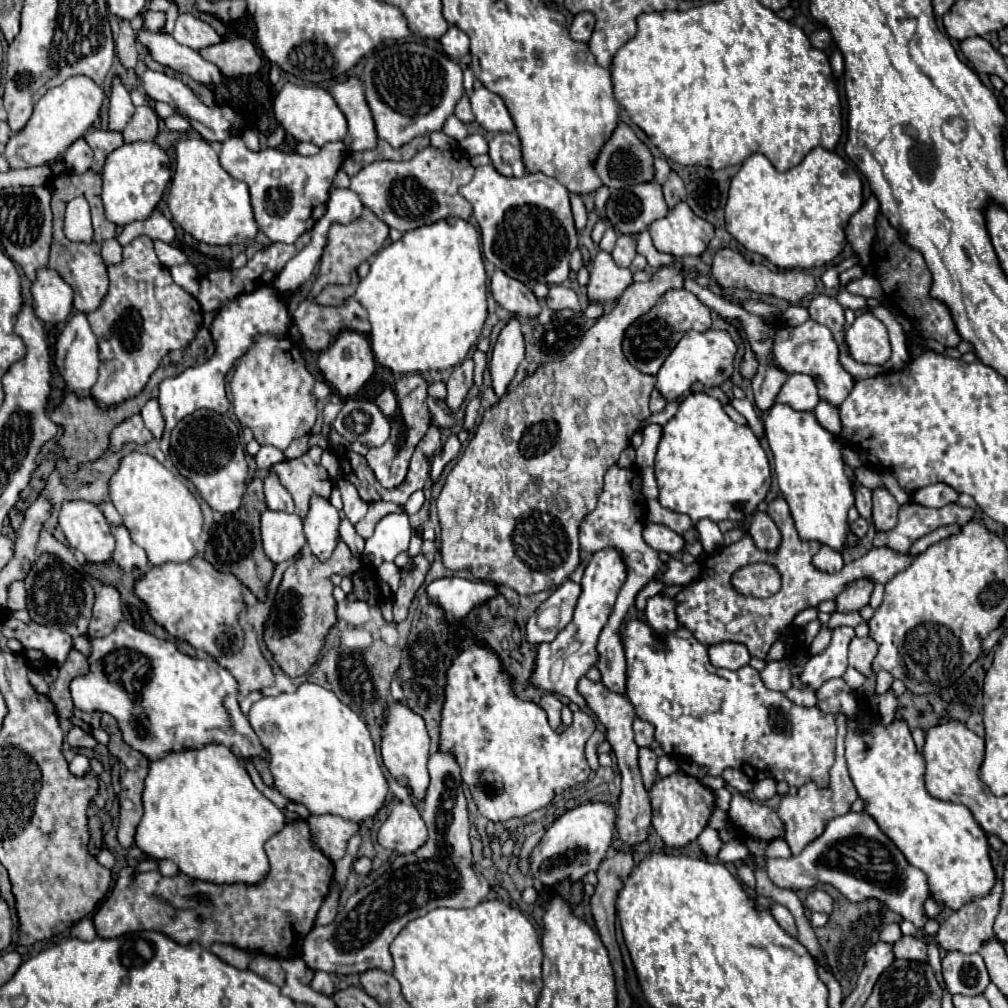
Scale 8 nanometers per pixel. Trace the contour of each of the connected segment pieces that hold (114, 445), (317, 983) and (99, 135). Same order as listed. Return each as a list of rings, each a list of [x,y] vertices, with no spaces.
[[[134,415],[126,421],[122,421],[120,425],[116,425],[110,433],[110,449],[112,451],[120,451],[126,443],[136,443],[136,445],[144,445],[152,439],[152,433],[144,427],[144,421],[140,415]]]
[[[314,971],[314,979],[312,979],[312,989],[320,991],[320,993],[326,993],[326,995],[332,995],[336,991],[336,985],[332,981],[332,977],[324,971]]]
[[[88,129],[84,135],[86,143],[92,147],[94,151],[94,161],[92,161],[92,169],[96,173],[102,171],[106,157],[118,149],[124,141],[122,141],[122,133],[120,131],[110,131],[110,129]]]

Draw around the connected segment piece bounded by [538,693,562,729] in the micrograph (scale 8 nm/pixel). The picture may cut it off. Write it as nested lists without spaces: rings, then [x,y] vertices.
[[[544,695],[542,701],[538,703],[542,709],[546,709],[548,713],[548,721],[554,729],[558,729],[562,725],[562,719],[560,719],[560,713],[562,713],[562,701],[558,701],[554,695]]]

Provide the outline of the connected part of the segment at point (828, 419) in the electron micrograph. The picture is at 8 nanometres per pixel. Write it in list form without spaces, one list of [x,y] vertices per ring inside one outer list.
[[[822,399],[822,401],[816,405],[814,413],[816,413],[816,417],[818,417],[818,423],[820,423],[826,431],[834,433],[836,437],[842,437],[844,425],[842,425],[842,421],[840,421],[840,413],[838,413],[838,407],[836,407],[836,405],[832,405],[832,403],[828,403],[828,401]]]

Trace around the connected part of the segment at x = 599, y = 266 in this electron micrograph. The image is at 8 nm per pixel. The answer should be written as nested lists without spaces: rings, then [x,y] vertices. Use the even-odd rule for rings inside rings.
[[[598,251],[592,261],[590,281],[588,281],[588,297],[590,301],[616,301],[624,289],[632,283],[632,271],[618,267],[610,253]]]

